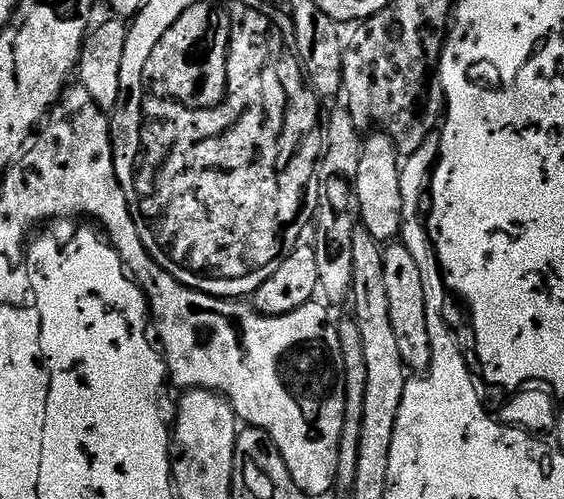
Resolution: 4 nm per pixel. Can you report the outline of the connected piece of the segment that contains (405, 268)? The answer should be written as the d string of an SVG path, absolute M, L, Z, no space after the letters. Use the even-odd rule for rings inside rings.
M391 242L384 247L383 261L385 290L389 297L389 319L393 322L393 335L397 337L397 347L401 350L403 367L415 374L426 373L431 366L431 343L421 270L417 267L413 254L409 254L409 250L401 242Z

